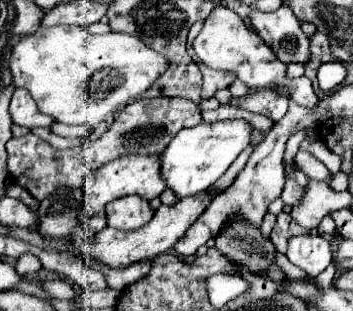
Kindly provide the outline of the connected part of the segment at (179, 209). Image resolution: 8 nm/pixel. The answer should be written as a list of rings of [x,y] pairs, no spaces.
[[[204,190],[196,196],[190,196],[186,200],[178,200],[176,204],[172,206],[166,206],[162,204],[154,218],[144,224],[142,228],[136,228],[136,230],[116,230],[116,228],[104,228],[100,230],[92,244],[84,250],[88,256],[112,266],[112,268],[122,268],[122,266],[128,266],[132,262],[140,262],[140,260],[146,260],[146,258],[154,258],[158,254],[164,254],[168,250],[174,248],[174,244],[178,240],[182,240],[188,232],[188,226],[192,226],[196,222],[196,216],[200,216],[200,212],[204,212],[204,208],[218,196],[218,190]]]

